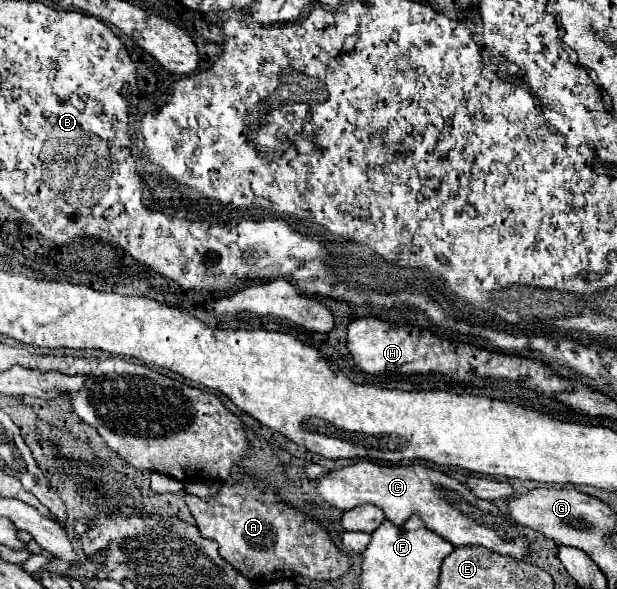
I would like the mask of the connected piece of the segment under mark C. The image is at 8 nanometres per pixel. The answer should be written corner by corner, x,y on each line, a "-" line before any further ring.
360,460
358,464
350,464
342,470
328,470
324,476
316,478
316,494
328,506
342,512
364,504
374,504
382,508
386,520
396,526
404,524
412,514
418,514
428,530
434,530
454,546
476,544
516,560
522,560
528,554
526,538
508,514
502,514
498,506
488,500
474,498
468,486
428,466
380,466
372,460

